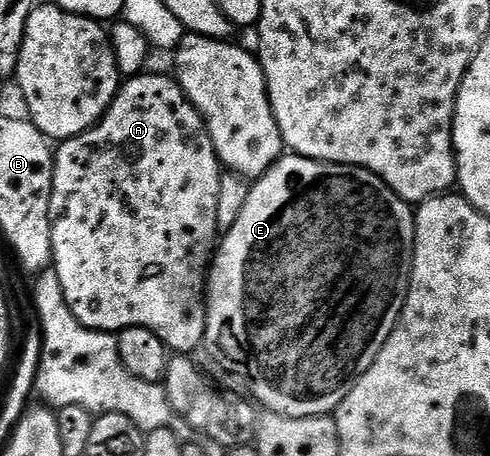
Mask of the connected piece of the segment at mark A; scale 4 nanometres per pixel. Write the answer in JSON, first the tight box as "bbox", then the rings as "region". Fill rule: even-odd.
{"bbox":[49,73,222,353],"region":[[[141,73],[125,78],[121,82],[120,92],[114,97],[105,115],[89,131],[63,140],[55,148],[53,189],[49,201],[49,217],[52,224],[51,266],[58,273],[58,281],[62,281],[66,305],[70,305],[74,317],[78,317],[82,326],[88,327],[91,331],[109,333],[119,333],[127,327],[145,327],[167,345],[169,352],[192,353],[195,347],[199,348],[203,344],[206,333],[206,280],[218,246],[218,181],[222,174],[222,164],[210,141],[204,119],[185,97],[180,84],[169,76],[167,79],[164,75],[148,74]]]}

